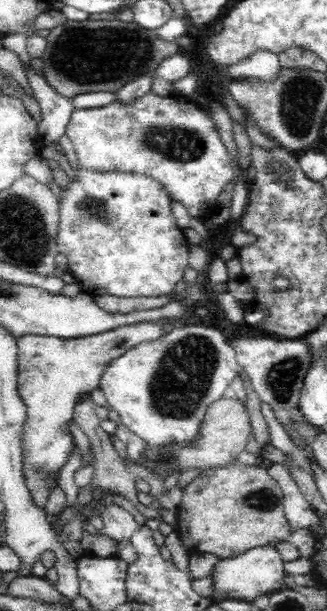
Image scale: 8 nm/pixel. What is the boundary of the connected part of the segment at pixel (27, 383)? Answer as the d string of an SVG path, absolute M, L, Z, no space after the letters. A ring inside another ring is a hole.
M136 323L79 339L39 335L17 338L18 390L27 406L22 432L23 472L37 508L43 510L49 496L49 486L45 480L49 480L49 476L57 480L57 472L71 454L73 438L69 434L67 420L73 416L75 404L82 396L98 389L103 372L117 356L143 341L159 340L179 326L179 323Z

